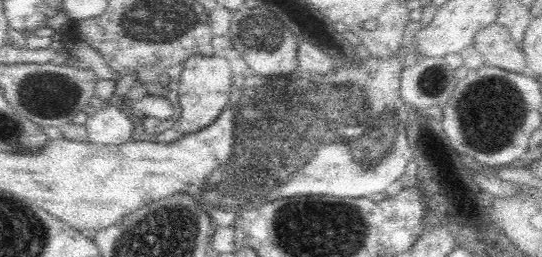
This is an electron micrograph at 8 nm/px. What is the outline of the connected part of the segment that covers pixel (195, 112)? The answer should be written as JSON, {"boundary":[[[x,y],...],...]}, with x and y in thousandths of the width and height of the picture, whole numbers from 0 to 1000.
{"boundary":[[[360,218],[343,237],[334,272],[334,311],[330,311],[330,420],[332,436],[323,479],[312,506],[297,514],[297,521],[271,521],[268,506],[269,479],[258,463],[242,459],[245,486],[245,521],[242,549],[256,553],[292,553],[293,560],[315,560],[334,529],[367,514],[375,498],[382,498],[389,475],[397,475],[404,459],[404,444],[411,436],[411,420],[423,405],[423,366],[426,366],[426,265],[419,249],[419,233],[411,226],[375,226],[375,218]]]}

